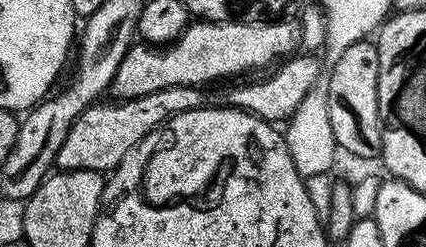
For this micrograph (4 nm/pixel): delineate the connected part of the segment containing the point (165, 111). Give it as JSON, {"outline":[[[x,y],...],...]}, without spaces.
{"outline":[[[174,86],[173,88],[165,88],[161,92],[149,92],[149,96],[137,96],[136,98],[125,98],[122,100],[103,100],[98,104],[92,104],[83,111],[83,115],[80,118],[76,118],[73,125],[69,128],[69,132],[55,156],[54,165],[60,171],[97,170],[100,172],[110,172],[114,170],[117,164],[121,164],[121,160],[125,155],[146,134],[153,132],[156,126],[163,125],[174,114],[189,112],[193,108],[204,105],[205,98],[203,98],[203,92],[202,89],[194,86]]]}

